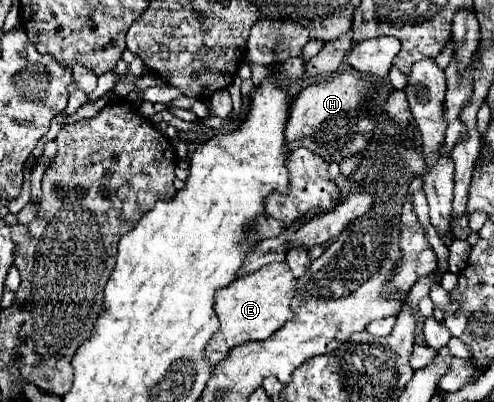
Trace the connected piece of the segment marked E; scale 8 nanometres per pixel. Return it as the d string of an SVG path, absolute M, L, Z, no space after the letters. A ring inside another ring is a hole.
M274 262L262 266L258 272L238 278L230 288L218 290L216 296L216 312L220 320L220 330L210 340L210 348L206 348L206 358L212 364L220 364L230 356L230 350L248 340L266 340L276 330L280 330L286 322L294 320L296 314L292 310L292 298L298 290L298 278L294 278L288 262Z

